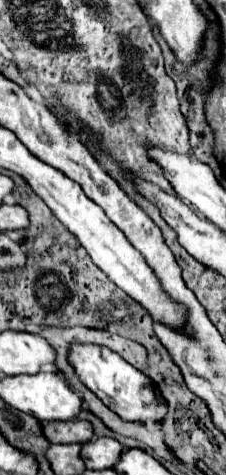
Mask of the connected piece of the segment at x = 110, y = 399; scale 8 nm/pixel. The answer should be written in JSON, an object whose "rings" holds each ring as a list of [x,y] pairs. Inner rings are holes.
{"rings":[[[72,345],[70,363],[78,371],[82,383],[88,385],[90,391],[94,391],[100,397],[100,401],[108,409],[112,409],[120,419],[138,421],[138,423],[144,423],[144,421],[160,423],[162,417],[166,417],[166,413],[168,413],[166,401],[160,397],[154,383],[150,383],[150,379],[142,371],[138,371],[130,363],[126,363],[118,353],[110,351],[108,347]]]}

